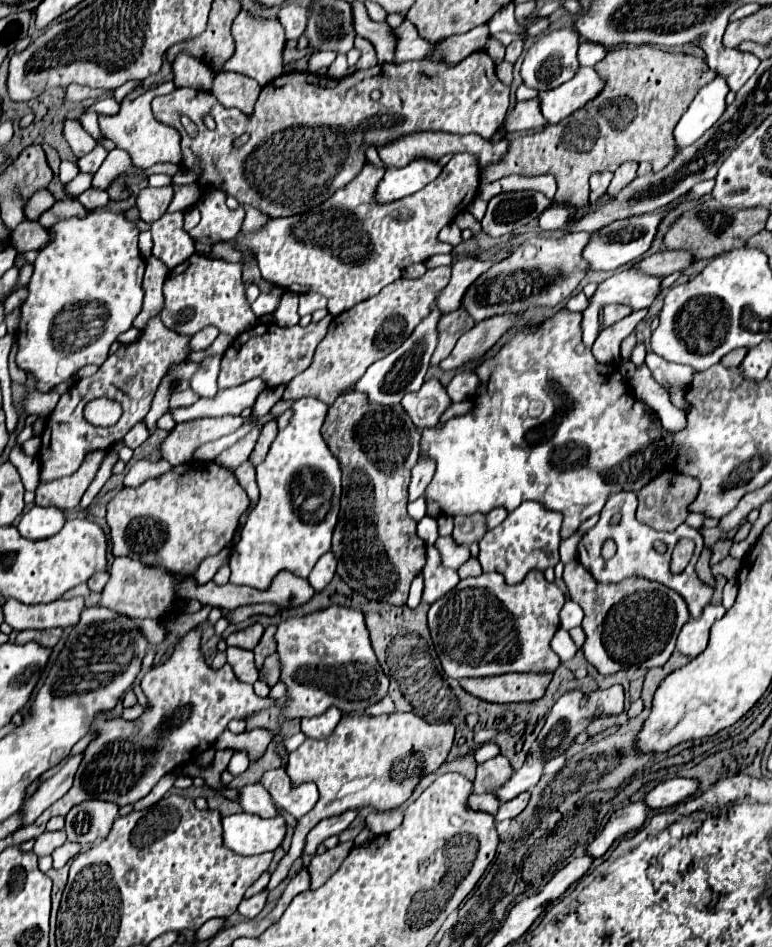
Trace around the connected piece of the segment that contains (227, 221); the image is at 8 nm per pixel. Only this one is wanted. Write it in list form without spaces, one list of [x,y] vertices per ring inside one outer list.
[[[209,190],[201,196],[197,202],[197,208],[201,212],[201,222],[189,232],[189,236],[195,242],[225,242],[233,240],[243,224],[245,210],[229,210],[225,204],[225,194],[221,190]]]

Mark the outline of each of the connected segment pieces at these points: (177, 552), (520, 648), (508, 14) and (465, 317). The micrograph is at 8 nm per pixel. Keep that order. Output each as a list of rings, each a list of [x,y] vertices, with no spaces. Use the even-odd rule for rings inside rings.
[[[189,460],[185,464],[173,466],[161,478],[143,482],[137,488],[123,488],[107,504],[107,526],[111,538],[113,556],[127,556],[149,566],[161,566],[177,574],[193,574],[197,564],[211,554],[223,550],[223,546],[233,538],[241,514],[249,506],[249,498],[231,470],[207,460]]]
[[[531,570],[523,582],[519,584],[505,584],[505,578],[501,574],[481,574],[477,578],[465,578],[461,580],[449,594],[445,594],[443,598],[439,598],[435,604],[431,604],[429,608],[429,632],[431,632],[431,640],[435,644],[435,650],[437,650],[437,656],[441,660],[441,666],[443,666],[443,672],[449,676],[449,678],[455,678],[455,680],[461,680],[461,678],[485,678],[485,676],[499,676],[499,674],[507,674],[507,672],[553,672],[557,666],[559,666],[559,656],[551,650],[549,642],[553,638],[553,634],[557,632],[559,628],[559,610],[563,608],[565,604],[565,596],[563,592],[547,582],[543,578],[543,572],[537,572],[537,570]]]
[[[509,3],[499,10],[487,23],[490,34],[495,34],[501,31],[513,32],[514,34],[523,34],[525,39],[528,36],[525,34],[526,27],[517,25],[514,18],[514,4]]]
[[[463,306],[455,312],[449,312],[441,318],[439,322],[439,344],[433,352],[431,364],[437,366],[457,344],[459,336],[463,336],[467,330],[471,330],[475,326],[475,320],[469,316],[469,312],[463,310]]]

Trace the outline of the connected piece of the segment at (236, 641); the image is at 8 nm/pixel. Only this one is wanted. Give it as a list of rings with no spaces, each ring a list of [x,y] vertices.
[[[257,622],[241,632],[233,632],[231,636],[225,638],[227,646],[235,646],[235,648],[245,648],[245,650],[253,650],[257,646],[257,642],[263,636],[263,626]]]

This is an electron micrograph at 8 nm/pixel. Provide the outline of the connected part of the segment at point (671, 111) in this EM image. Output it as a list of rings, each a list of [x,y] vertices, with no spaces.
[[[655,46],[613,48],[595,64],[595,70],[607,80],[603,92],[595,100],[555,126],[545,126],[541,132],[511,140],[505,158],[501,158],[501,162],[491,162],[491,166],[483,170],[481,180],[495,182],[511,174],[553,174],[557,180],[555,200],[585,208],[589,204],[591,174],[603,170],[615,172],[627,160],[647,160],[653,164],[653,172],[667,166],[675,154],[673,126],[677,126],[697,90],[715,78],[715,72],[707,70],[701,56],[665,52]]]

